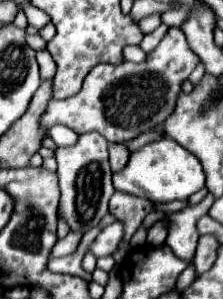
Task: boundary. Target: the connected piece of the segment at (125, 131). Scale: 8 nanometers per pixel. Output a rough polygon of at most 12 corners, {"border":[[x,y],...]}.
{"border":[[170,27],[118,89],[100,63],[80,93],[48,101],[40,127],[62,123],[128,143],[176,107],[198,65]]}

